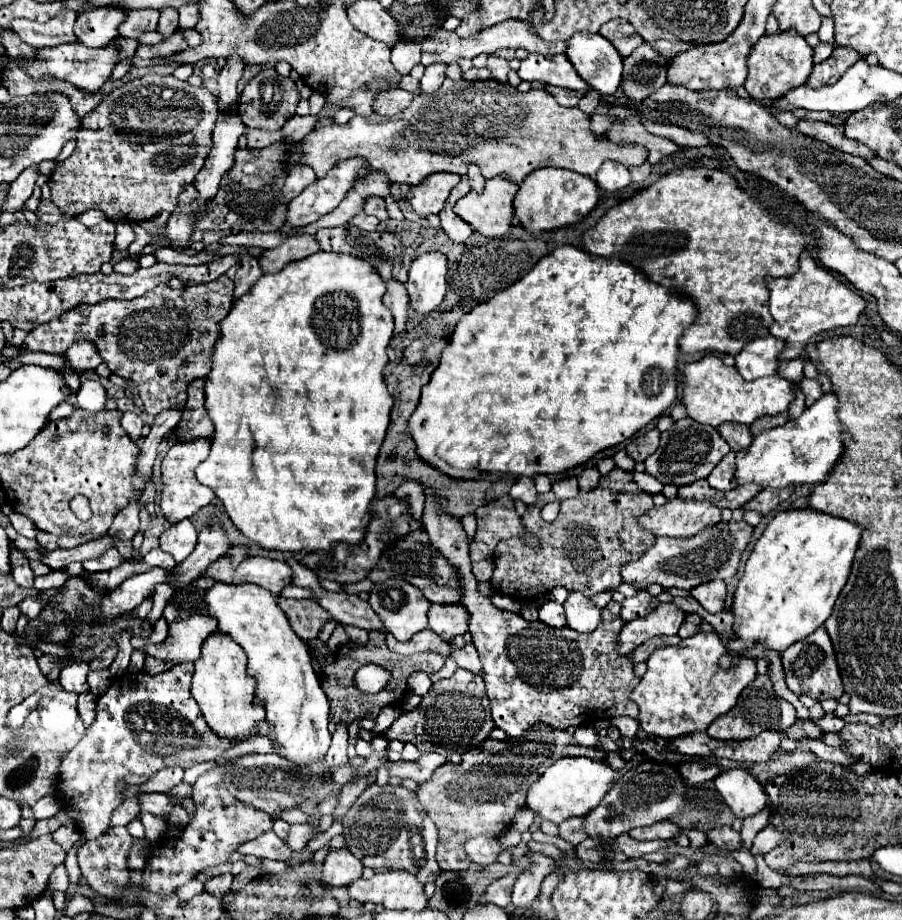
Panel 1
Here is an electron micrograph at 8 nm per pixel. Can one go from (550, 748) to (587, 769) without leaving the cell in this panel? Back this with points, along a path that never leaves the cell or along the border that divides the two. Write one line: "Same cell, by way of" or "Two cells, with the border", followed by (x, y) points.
Two cells, with the border (526, 806), (526, 797), (530, 787), (558, 759), (584, 756), (596, 761), (605, 761)

